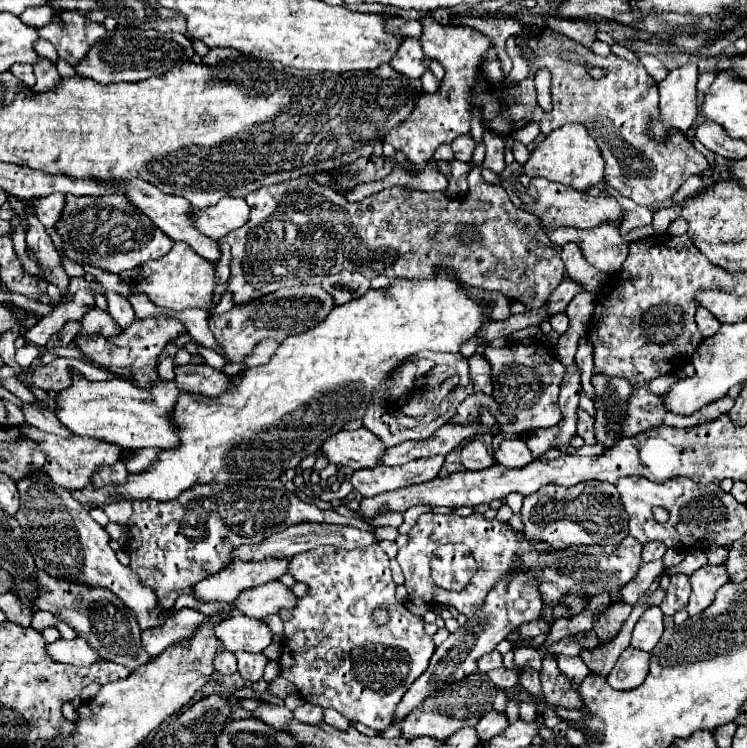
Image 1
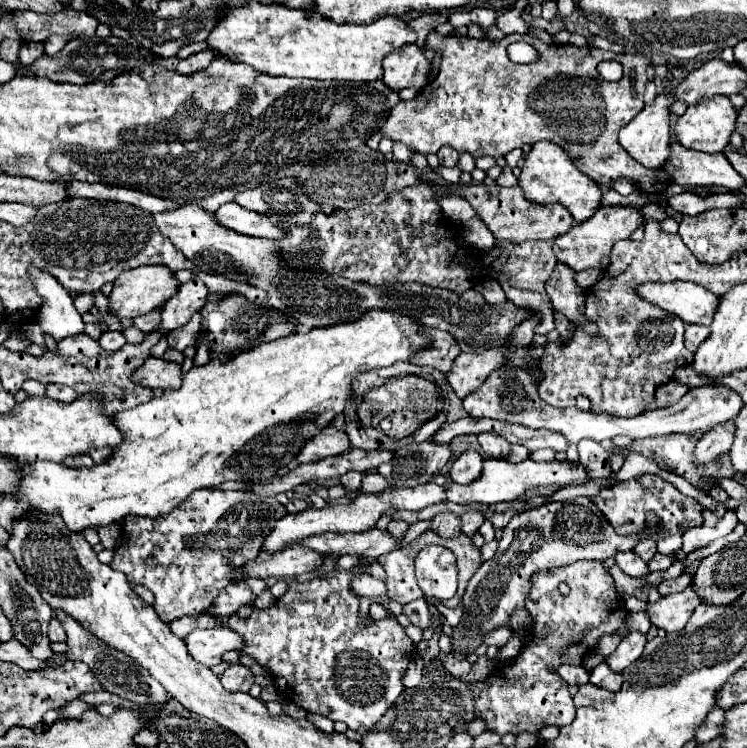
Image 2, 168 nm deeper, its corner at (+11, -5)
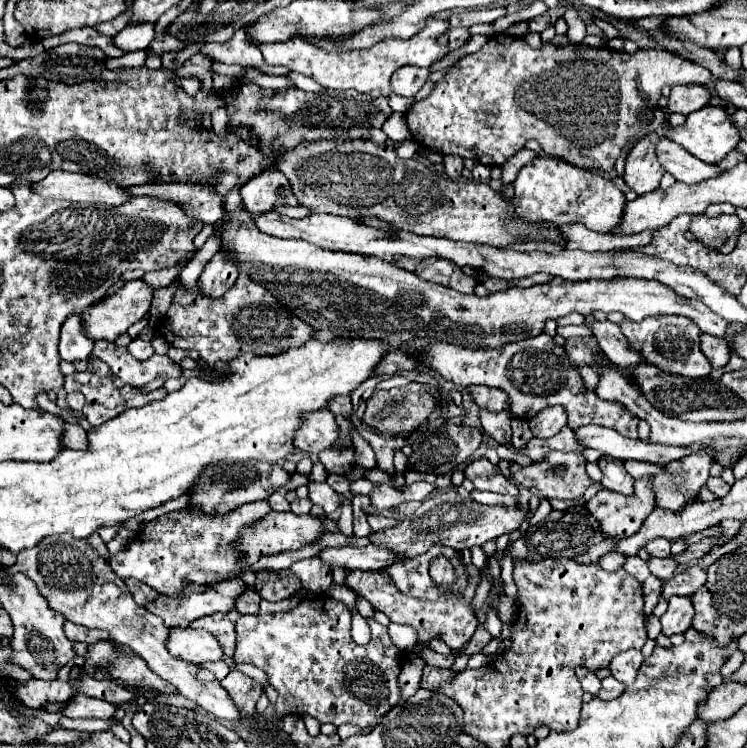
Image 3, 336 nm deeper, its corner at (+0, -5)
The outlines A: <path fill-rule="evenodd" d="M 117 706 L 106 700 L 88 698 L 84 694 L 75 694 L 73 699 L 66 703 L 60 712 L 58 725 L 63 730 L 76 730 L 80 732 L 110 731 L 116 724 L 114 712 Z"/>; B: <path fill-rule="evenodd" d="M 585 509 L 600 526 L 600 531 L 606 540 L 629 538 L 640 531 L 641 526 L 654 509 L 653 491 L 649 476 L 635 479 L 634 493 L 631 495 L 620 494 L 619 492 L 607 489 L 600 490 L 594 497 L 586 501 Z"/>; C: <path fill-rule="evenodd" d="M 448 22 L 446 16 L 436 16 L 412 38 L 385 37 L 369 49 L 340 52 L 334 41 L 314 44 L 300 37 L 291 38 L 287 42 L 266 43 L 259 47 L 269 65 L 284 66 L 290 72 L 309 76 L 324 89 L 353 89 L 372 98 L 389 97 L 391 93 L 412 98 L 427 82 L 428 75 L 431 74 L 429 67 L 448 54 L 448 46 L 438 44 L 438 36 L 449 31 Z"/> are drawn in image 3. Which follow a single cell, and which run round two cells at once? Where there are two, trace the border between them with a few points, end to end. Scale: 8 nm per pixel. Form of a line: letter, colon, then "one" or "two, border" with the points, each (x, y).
A: two, border (64, 716), (72, 718), (104, 718), (113, 716)
B: one
C: two, border (428, 68), (408, 64), (400, 67), (390, 77), (390, 89), (392, 92)

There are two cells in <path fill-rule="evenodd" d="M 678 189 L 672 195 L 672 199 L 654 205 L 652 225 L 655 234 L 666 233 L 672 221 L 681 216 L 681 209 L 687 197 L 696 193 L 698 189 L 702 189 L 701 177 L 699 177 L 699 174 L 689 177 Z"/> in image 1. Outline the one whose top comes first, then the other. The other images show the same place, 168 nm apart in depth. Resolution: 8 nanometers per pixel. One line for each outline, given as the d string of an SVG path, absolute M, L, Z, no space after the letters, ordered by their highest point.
M695 174L691 177L689 177L683 185L681 185L679 190L672 195L672 199L668 199L668 201L656 203L654 205L655 211L660 211L661 209L667 209L668 207L672 207L675 203L684 203L684 201L687 199L689 195L692 195L692 193L696 193L698 189L702 189L702 181L701 177L699 177L699 174Z
M675 203L672 207L653 212L653 229L655 234L666 233L672 221L681 216L682 203Z

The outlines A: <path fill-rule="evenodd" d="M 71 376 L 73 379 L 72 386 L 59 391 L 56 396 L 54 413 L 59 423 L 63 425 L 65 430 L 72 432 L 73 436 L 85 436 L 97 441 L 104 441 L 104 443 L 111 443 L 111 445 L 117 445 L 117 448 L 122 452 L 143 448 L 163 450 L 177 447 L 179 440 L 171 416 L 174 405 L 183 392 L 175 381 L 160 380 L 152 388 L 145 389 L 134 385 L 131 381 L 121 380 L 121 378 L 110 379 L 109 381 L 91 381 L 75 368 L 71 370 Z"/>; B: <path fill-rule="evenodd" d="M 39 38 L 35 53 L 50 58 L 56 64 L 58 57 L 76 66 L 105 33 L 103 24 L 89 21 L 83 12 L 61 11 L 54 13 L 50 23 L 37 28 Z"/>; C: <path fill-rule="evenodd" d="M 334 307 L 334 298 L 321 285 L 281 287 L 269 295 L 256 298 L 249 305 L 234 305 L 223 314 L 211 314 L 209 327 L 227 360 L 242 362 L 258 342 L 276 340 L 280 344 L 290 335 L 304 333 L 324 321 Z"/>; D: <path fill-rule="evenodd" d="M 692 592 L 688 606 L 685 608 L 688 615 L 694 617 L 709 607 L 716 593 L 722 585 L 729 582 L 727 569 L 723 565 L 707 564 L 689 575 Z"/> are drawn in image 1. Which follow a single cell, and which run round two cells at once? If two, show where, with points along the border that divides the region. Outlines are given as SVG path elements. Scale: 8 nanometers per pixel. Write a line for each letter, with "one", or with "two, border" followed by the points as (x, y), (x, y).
A: one
B: two, border (39, 38), (46, 39), (55, 48), (59, 56)
C: one
D: one

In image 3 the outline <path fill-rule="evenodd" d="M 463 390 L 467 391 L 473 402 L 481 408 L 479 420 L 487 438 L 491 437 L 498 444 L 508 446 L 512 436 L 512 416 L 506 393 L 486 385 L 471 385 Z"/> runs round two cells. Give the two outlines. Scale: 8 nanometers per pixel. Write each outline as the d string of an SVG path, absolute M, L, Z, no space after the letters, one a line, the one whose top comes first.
M471 385L463 390L472 397L473 402L481 409L489 409L492 411L509 411L508 396L502 390L496 387L486 385Z
M487 408L479 410L479 420L481 428L487 435L500 445L509 445L511 443L511 414L507 410L492 411Z

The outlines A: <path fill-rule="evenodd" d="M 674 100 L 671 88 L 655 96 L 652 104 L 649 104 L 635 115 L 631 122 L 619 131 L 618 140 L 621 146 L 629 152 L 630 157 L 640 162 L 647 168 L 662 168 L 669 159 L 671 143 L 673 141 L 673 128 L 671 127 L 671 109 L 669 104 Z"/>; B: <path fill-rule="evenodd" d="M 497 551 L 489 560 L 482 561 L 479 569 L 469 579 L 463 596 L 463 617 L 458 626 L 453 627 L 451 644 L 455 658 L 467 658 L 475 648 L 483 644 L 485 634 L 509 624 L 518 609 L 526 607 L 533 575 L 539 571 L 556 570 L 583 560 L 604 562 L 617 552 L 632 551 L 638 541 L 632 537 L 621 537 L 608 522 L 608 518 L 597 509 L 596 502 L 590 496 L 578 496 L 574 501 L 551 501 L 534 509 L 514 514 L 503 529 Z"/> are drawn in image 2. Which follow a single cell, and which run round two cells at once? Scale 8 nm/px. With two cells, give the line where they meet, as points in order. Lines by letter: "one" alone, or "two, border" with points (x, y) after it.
A: one
B: one

